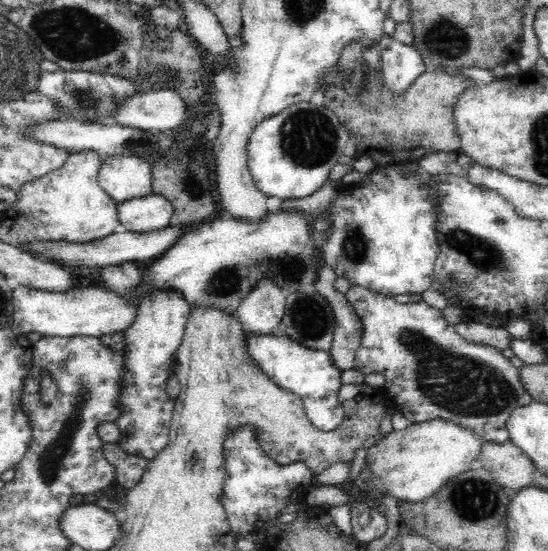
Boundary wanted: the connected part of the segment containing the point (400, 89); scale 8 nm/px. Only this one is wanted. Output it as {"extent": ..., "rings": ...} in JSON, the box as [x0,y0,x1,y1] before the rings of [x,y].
{"extent":[376,33,428,94],"rings":[[[386,33],[378,40],[376,47],[380,53],[385,86],[393,94],[406,94],[410,84],[428,70],[416,48]]]}

